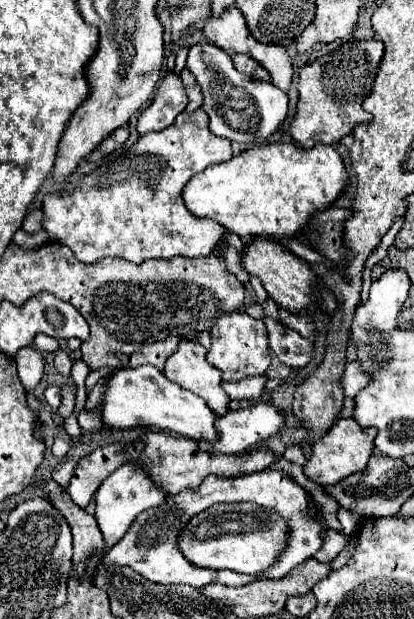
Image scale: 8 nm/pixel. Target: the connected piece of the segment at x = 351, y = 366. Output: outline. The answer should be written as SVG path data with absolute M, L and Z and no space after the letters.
M352 361L346 365L346 371L344 371L344 377L342 377L342 387L346 391L346 398L354 398L358 395L358 391L370 383L370 373L364 373L360 369L360 361Z

